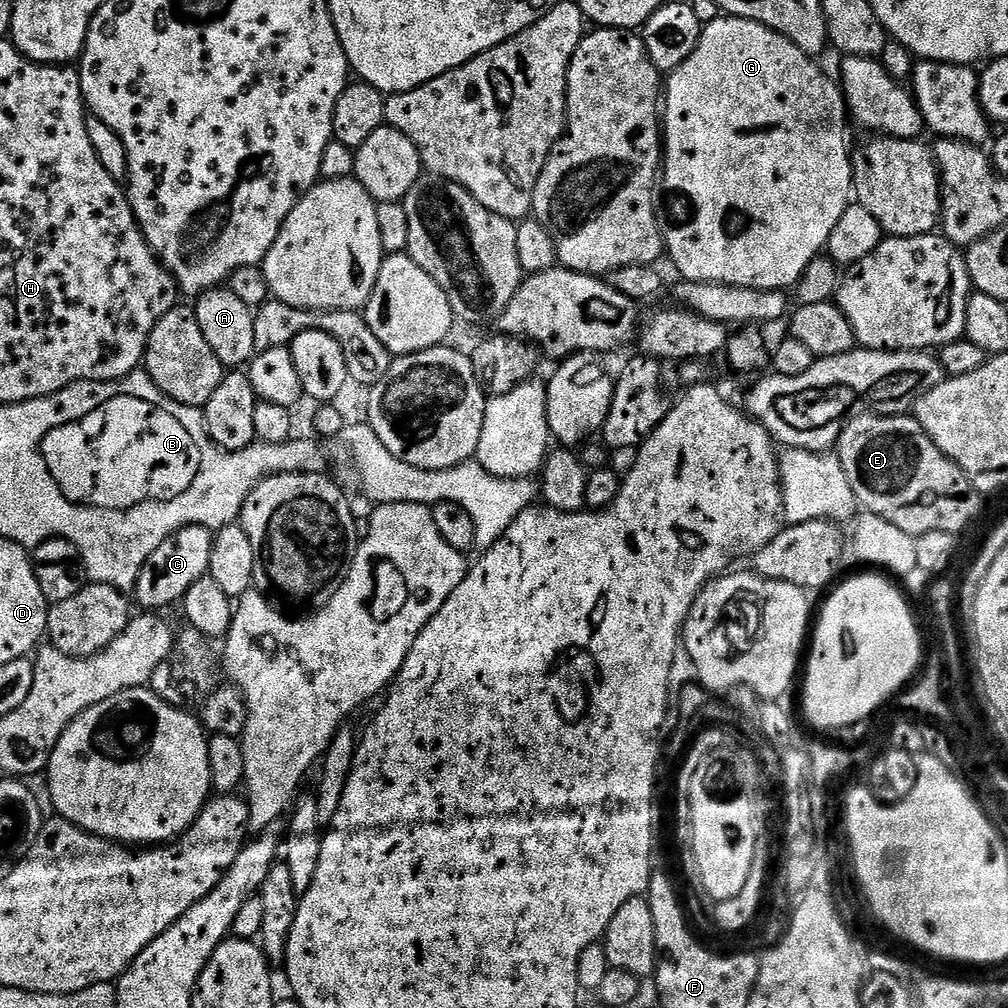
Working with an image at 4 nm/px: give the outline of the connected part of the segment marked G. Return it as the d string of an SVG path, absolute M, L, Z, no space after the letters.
M722 14L714 22L703 25L700 41L697 42L696 49L689 54L684 62L674 69L666 80L666 91L662 96L662 188L668 191L668 208L672 211L672 217L666 220L662 231L664 234L664 246L667 259L672 259L672 264L681 272L683 279L688 282L703 282L706 284L729 284L730 286L746 286L754 290L788 290L796 286L803 278L804 272L810 266L813 259L819 257L827 249L830 234L834 234L834 226L838 226L838 218L848 208L854 196L854 177L852 175L853 149L848 149L848 124L850 125L850 113L848 105L844 99L841 85L835 79L831 80L822 69L816 65L817 61L813 57L807 56L794 42L787 40L782 34L770 30L764 24L759 24L753 20L743 20L740 16L729 16Z

